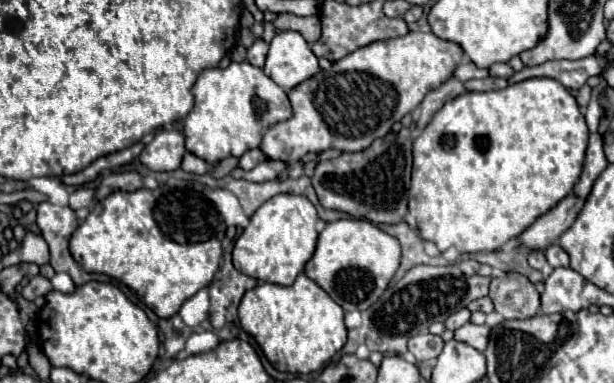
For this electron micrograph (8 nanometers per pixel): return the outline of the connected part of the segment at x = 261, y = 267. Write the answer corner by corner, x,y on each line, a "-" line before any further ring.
275,195
267,203
263,203
251,223
237,237
233,247
233,265
235,269
255,277
263,283
291,285
295,277
303,271
305,263
315,253
317,243
317,225
319,217
313,203
303,195

